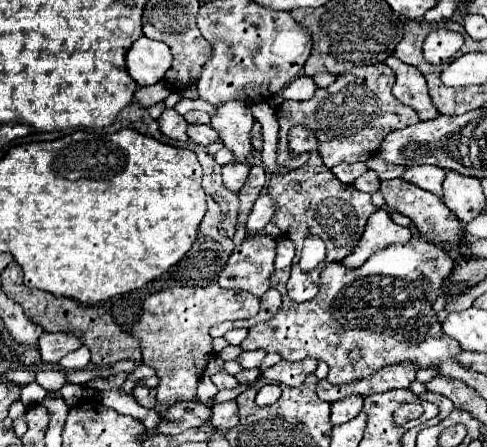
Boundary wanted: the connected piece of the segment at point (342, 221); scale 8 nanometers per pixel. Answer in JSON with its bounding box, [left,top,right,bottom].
[267,151,377,303]

